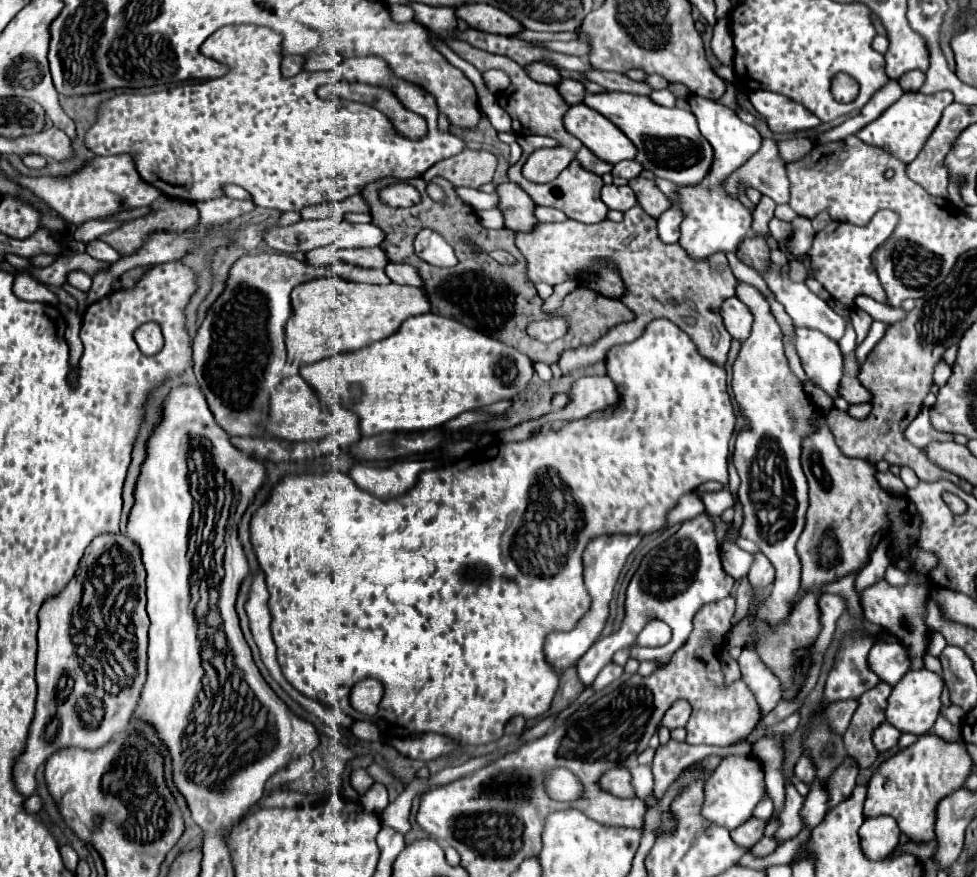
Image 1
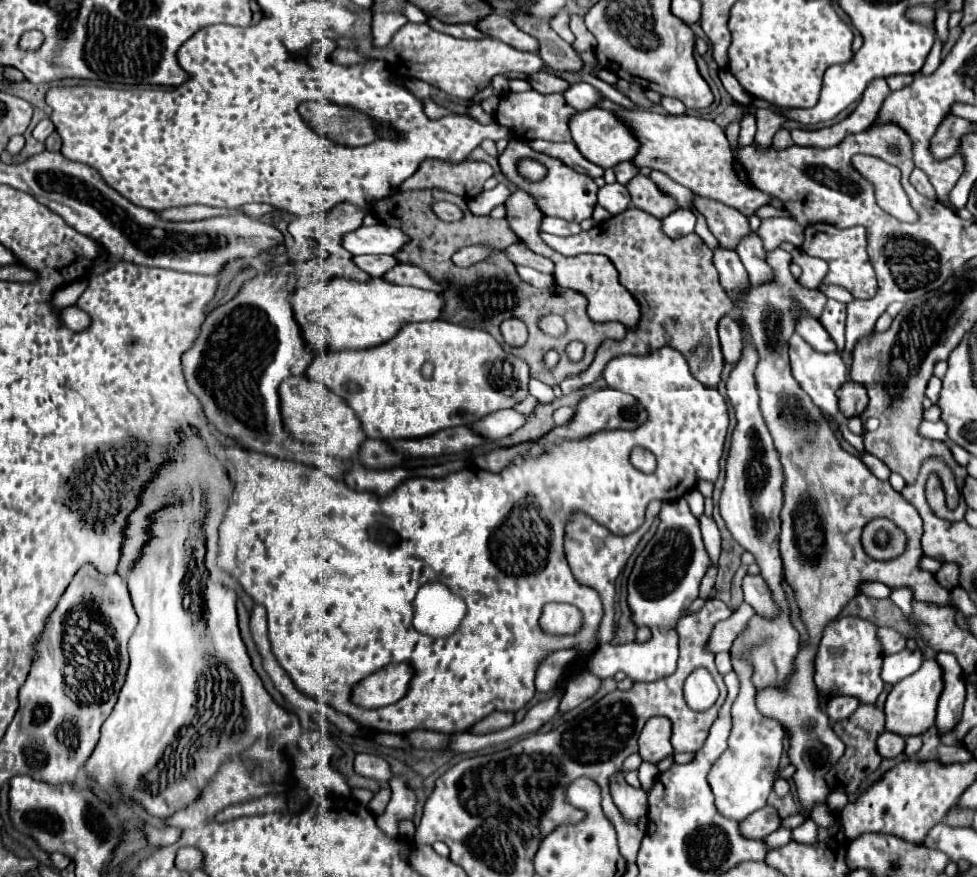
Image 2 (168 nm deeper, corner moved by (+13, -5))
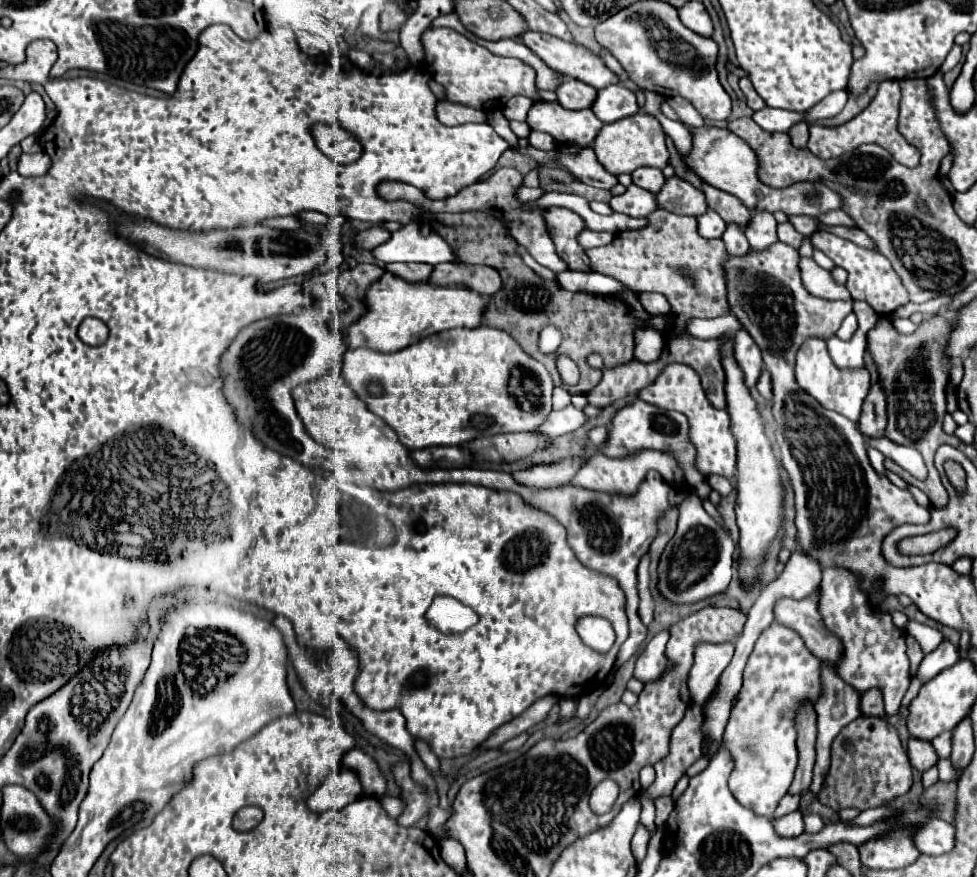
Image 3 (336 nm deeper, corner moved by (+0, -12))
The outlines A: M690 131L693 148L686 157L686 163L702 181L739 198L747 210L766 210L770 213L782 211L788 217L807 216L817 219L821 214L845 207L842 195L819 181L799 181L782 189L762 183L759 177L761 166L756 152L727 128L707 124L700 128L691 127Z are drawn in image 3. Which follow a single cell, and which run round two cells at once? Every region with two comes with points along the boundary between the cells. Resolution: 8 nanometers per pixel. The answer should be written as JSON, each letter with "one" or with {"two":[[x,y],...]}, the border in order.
{"A":"one"}

